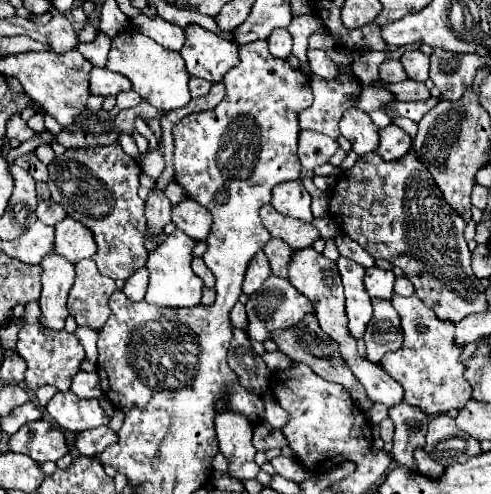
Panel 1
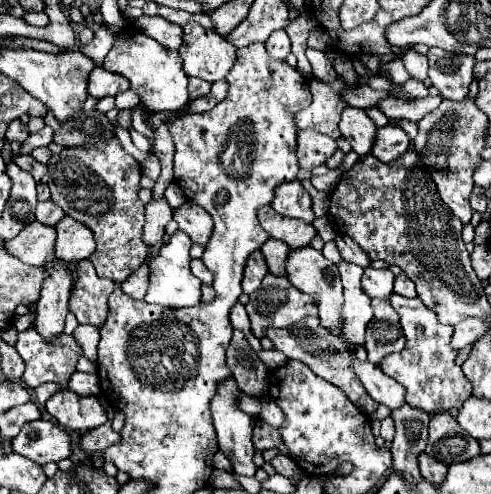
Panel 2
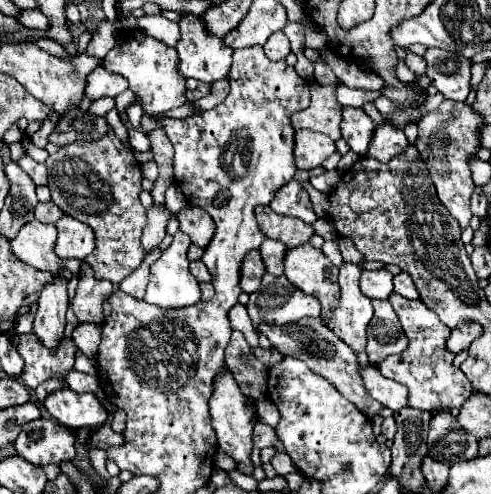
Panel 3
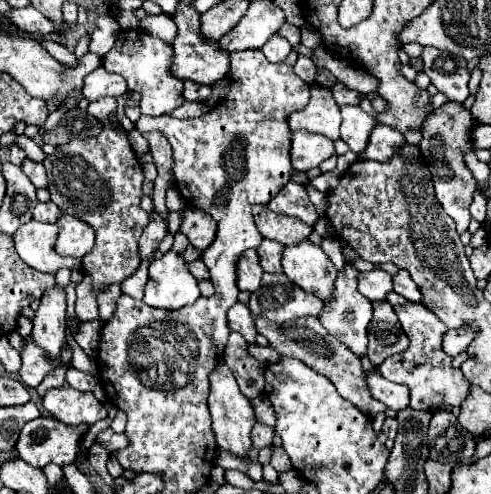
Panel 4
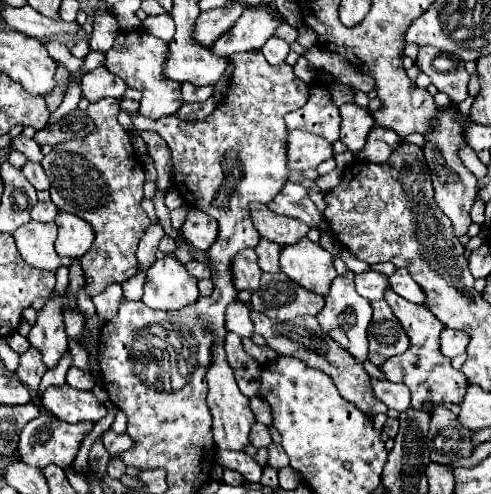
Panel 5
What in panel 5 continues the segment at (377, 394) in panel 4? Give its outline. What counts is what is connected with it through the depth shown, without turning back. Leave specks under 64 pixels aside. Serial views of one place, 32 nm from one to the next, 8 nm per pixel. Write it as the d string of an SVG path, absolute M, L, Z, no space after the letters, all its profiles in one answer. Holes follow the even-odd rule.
M370 378L374 396L378 400L382 400L388 408L394 408L398 412L404 412L410 408L410 392L408 386L404 384L396 384L396 382L388 382L388 380L378 380L378 378Z

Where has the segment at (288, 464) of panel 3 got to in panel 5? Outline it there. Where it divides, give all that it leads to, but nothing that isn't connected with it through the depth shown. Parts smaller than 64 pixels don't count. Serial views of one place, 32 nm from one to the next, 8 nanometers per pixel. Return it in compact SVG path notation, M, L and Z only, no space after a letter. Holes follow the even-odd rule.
M270 444L270 446L268 446L268 452L270 452L268 464L270 464L272 468L280 470L280 468L286 468L286 466L288 466L288 454L284 452L284 448L282 448L280 444Z

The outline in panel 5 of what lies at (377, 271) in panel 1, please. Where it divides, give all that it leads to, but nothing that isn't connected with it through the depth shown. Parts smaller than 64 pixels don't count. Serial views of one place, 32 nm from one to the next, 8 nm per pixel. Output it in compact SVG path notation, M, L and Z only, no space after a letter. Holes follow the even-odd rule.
M374 270L356 274L356 290L360 296L368 298L370 302L382 300L384 292L390 290L388 288L388 276L382 272L374 272Z

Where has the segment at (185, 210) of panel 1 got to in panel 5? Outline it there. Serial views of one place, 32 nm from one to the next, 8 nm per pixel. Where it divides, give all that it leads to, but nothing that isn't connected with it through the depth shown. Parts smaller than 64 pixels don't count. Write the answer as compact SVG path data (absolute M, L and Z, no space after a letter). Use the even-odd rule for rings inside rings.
M190 208L188 210L188 216L180 228L180 232L184 234L184 238L198 250L208 250L216 236L218 236L218 222L204 214L202 210L196 210L196 208Z

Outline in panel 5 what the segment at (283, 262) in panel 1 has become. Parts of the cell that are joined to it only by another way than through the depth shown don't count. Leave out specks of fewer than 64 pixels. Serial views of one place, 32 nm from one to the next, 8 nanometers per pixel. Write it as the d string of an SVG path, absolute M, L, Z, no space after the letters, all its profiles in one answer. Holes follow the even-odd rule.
M260 240L260 244L254 248L258 254L258 264L262 268L262 272L280 272L280 252L282 246L276 242L268 242L268 240Z

